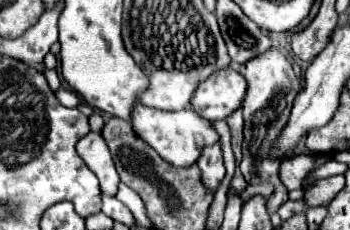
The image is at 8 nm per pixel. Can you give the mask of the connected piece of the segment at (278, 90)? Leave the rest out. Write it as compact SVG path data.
M271 48L269 52L249 60L241 66L241 74L249 80L249 92L243 100L243 116L245 116L245 140L243 140L243 160L239 164L247 184L273 184L275 192L267 200L269 214L277 212L281 204L287 202L287 188L281 184L277 176L279 160L269 160L269 148L273 148L273 140L277 140L277 132L285 128L285 120L289 120L289 112L293 108L293 100L301 90L301 84L287 62L287 58L277 50Z

